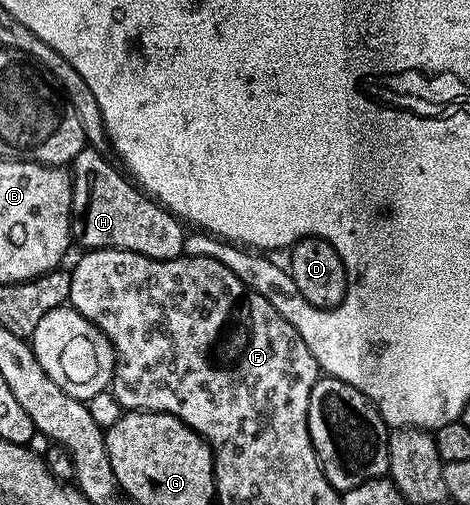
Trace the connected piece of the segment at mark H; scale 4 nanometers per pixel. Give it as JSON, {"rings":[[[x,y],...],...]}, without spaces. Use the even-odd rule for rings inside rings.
{"rings":[[[85,145],[70,164],[73,189],[71,238],[77,244],[80,242],[84,249],[113,247],[151,259],[179,259],[184,254],[185,224],[145,195],[111,158],[104,159],[104,153]]]}

